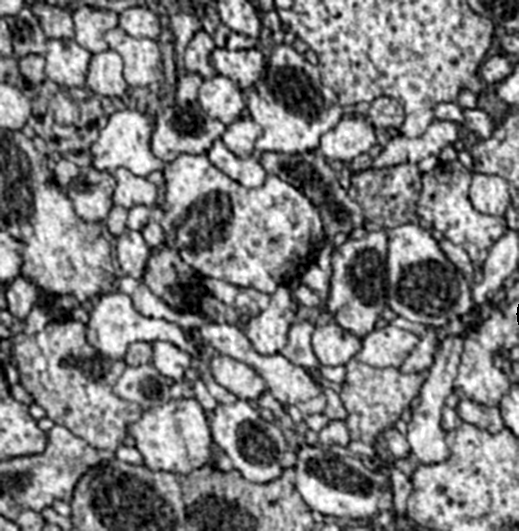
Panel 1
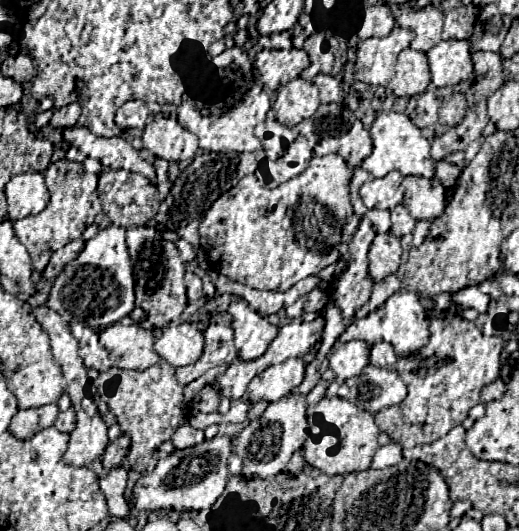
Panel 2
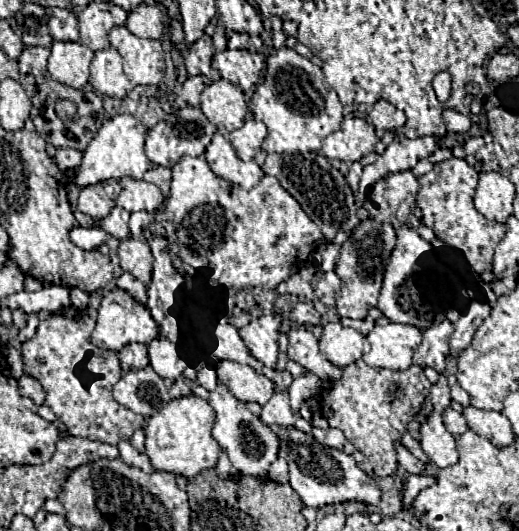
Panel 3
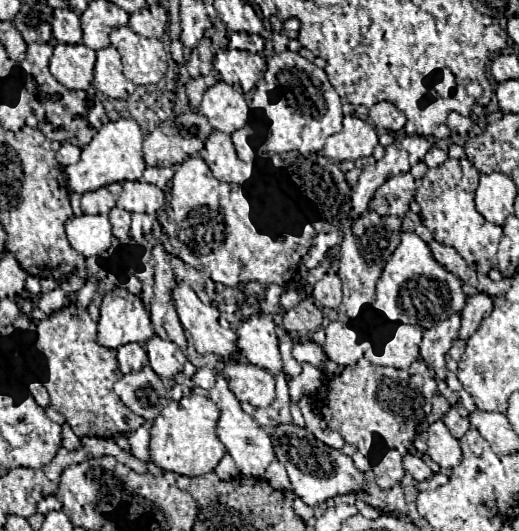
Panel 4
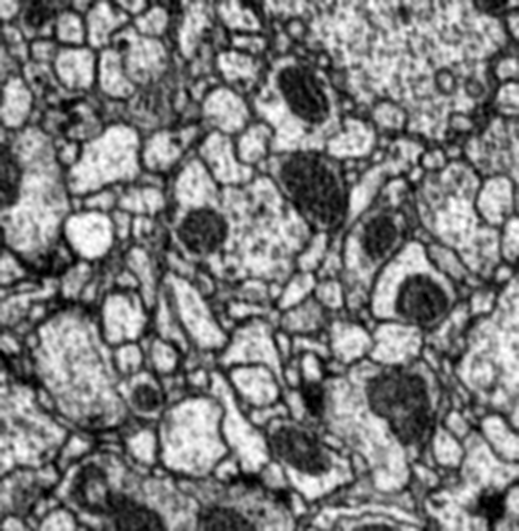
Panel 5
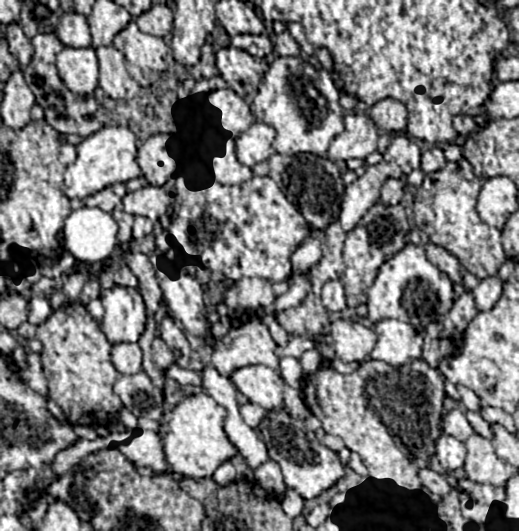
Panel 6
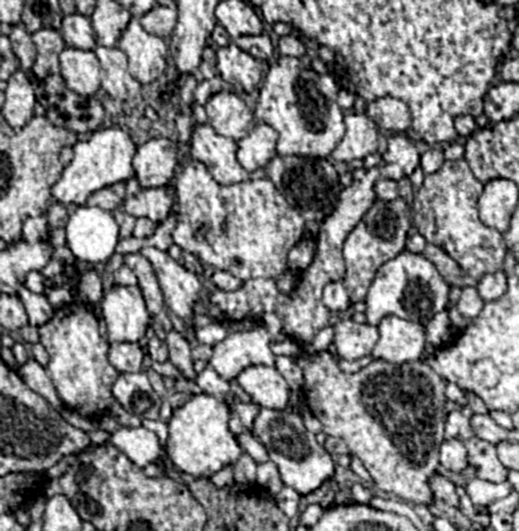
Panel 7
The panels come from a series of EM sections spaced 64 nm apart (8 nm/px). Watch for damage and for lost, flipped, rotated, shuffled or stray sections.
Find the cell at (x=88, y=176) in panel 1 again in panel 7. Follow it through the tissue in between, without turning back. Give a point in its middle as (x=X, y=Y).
(x=108, y=199)

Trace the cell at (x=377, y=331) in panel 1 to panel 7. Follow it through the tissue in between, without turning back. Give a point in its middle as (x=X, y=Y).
(x=399, y=341)

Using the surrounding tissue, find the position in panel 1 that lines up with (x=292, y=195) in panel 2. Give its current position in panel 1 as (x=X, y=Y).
(x=226, y=195)

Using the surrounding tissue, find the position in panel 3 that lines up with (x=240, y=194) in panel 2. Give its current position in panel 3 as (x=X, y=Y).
(x=278, y=194)

